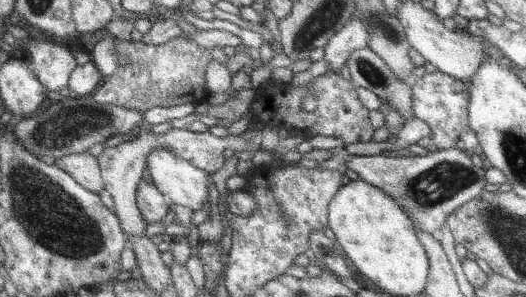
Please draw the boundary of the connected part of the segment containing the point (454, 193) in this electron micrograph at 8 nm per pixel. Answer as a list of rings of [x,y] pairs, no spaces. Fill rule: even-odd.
[[[457,148],[428,152],[423,156],[353,155],[345,162],[343,169],[346,168],[391,196],[407,213],[411,222],[421,228],[421,232],[431,235],[442,230],[447,217],[455,209],[481,195],[487,183],[484,180],[486,166],[476,167],[466,151]]]

